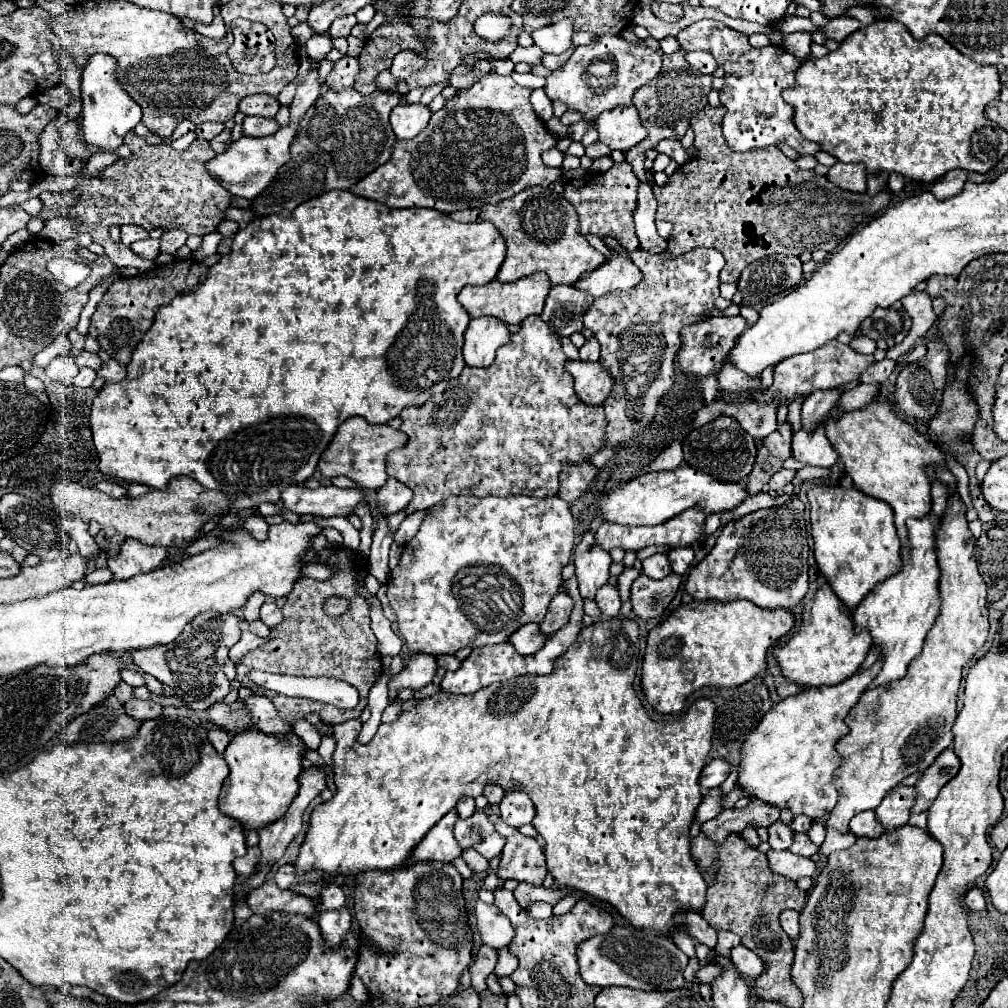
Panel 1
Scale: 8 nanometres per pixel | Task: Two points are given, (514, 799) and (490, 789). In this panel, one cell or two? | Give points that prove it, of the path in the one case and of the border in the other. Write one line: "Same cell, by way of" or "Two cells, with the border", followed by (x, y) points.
Two cells, with the border (497, 806), (498, 803), (501, 802), (502, 797), (504, 796), (504, 791)

